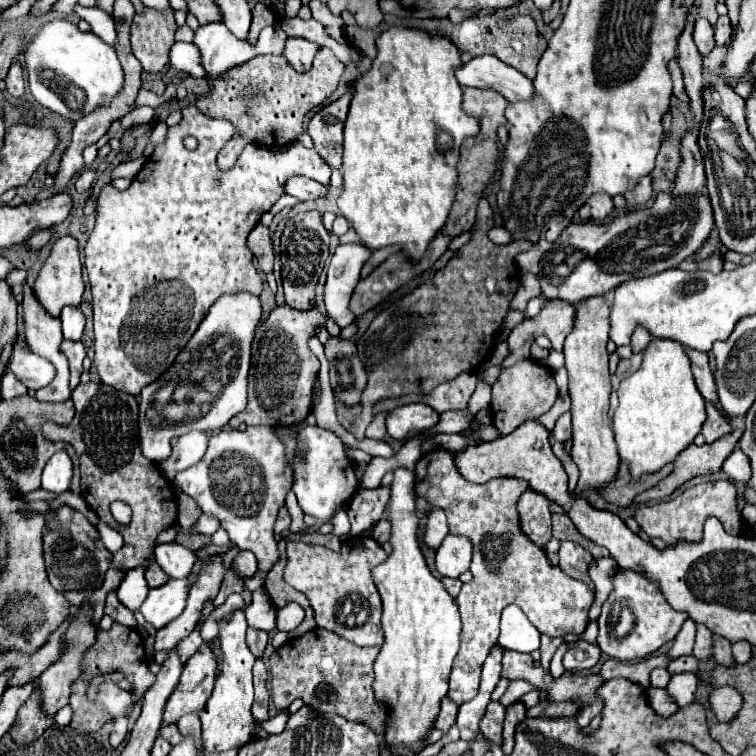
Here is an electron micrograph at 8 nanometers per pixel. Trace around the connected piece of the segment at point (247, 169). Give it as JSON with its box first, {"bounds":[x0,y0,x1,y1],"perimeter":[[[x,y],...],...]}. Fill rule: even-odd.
{"bounds":[84,106,332,396],"perimeter":[[[186,106],[182,108],[180,124],[168,128],[166,142],[156,146],[154,154],[126,190],[120,192],[112,184],[106,184],[100,190],[96,226],[84,248],[84,264],[92,286],[94,366],[102,384],[138,396],[144,386],[158,380],[158,376],[172,366],[208,308],[222,294],[260,294],[264,280],[254,268],[254,256],[246,246],[246,236],[260,222],[262,214],[270,212],[276,200],[284,196],[288,178],[306,176],[320,184],[330,182],[332,168],[316,150],[308,150],[300,142],[284,150],[268,150],[258,144],[248,144],[230,170],[220,170],[216,156],[232,134],[234,126],[228,120],[210,118],[196,106]],[[186,136],[198,140],[196,150],[184,148],[182,140]]]}

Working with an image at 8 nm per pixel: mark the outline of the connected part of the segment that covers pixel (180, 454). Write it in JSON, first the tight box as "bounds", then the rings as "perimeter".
{"bounds":[158,432,208,482],"perimeter":[[[188,432],[178,438],[178,444],[172,448],[172,454],[166,462],[158,462],[162,474],[172,482],[178,470],[186,470],[202,460],[208,446],[208,438],[204,432]]]}

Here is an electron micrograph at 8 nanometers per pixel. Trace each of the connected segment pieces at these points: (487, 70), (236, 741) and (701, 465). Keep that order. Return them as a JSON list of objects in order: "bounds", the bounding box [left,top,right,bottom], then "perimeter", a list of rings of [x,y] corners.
[{"bounds":[456,54,534,102],"perimeter":[[[494,54],[472,58],[460,70],[456,70],[456,78],[462,88],[498,90],[498,94],[502,94],[508,102],[528,100],[534,94],[532,82]]]},{"bounds":[200,610,254,752],"perimeter":[[[236,610],[232,614],[232,620],[220,620],[220,648],[222,648],[222,674],[216,678],[214,692],[210,700],[206,702],[204,710],[200,712],[202,722],[202,744],[206,752],[222,752],[230,748],[240,748],[248,740],[252,740],[254,732],[254,717],[250,712],[252,700],[254,700],[254,688],[252,688],[252,664],[254,656],[248,650],[246,644],[246,616],[242,610]]]},{"bounds":[634,428,742,504],"perimeter":[[[736,428],[728,436],[716,440],[712,444],[704,444],[704,446],[690,444],[674,460],[672,474],[668,474],[664,480],[660,480],[654,488],[650,488],[650,490],[642,492],[638,498],[634,498],[634,504],[644,504],[644,502],[652,502],[652,500],[664,500],[676,488],[680,488],[684,482],[688,482],[688,480],[692,480],[696,476],[706,476],[706,474],[718,472],[722,468],[722,462],[736,448],[740,436],[742,436],[742,430]]]}]

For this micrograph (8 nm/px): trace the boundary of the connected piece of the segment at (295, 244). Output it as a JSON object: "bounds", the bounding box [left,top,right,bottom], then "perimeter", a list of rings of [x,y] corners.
{"bounds":[280,212,330,310],"perimeter":[[[302,212],[288,220],[282,238],[280,238],[280,258],[282,258],[282,282],[284,282],[284,296],[286,304],[296,310],[312,310],[314,308],[314,290],[322,268],[328,258],[328,240],[330,234],[322,224],[320,212]]]}

